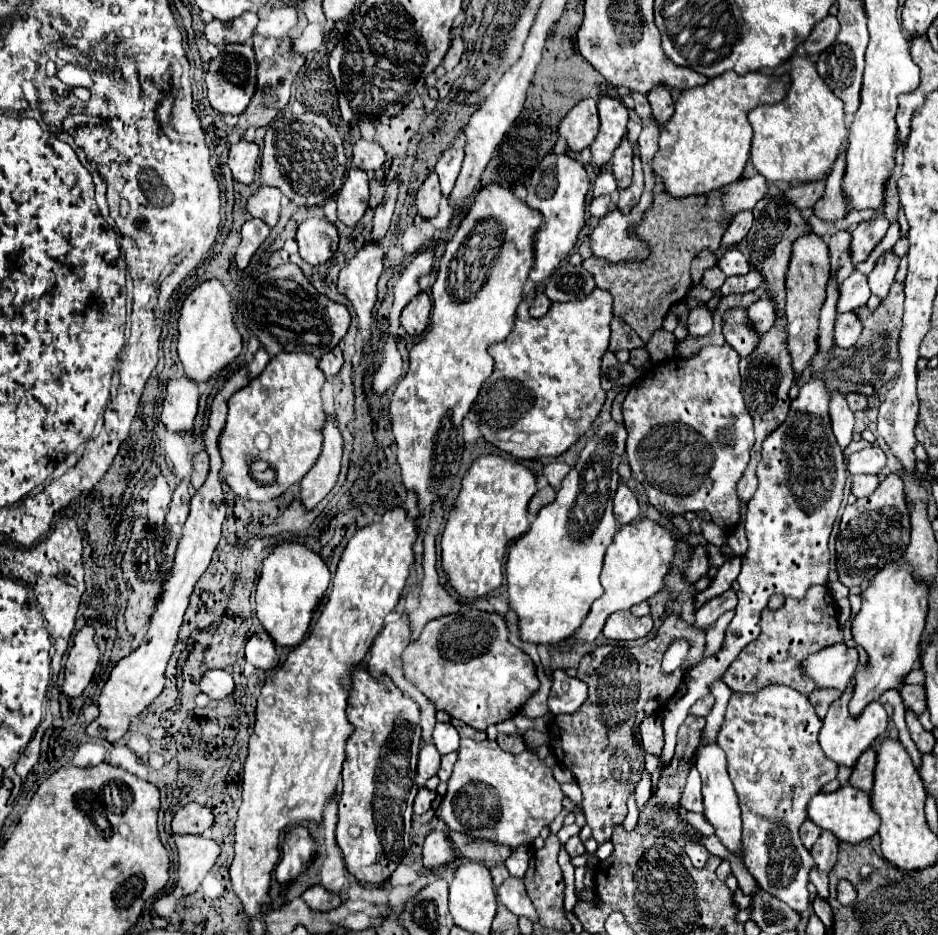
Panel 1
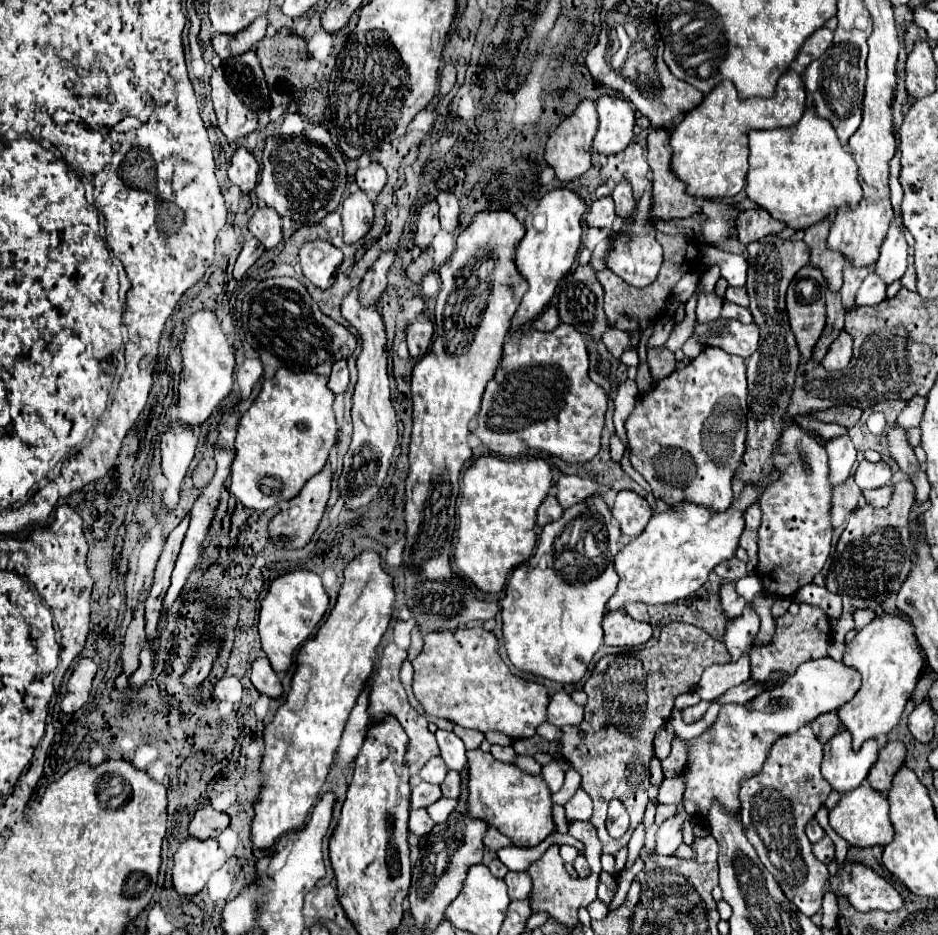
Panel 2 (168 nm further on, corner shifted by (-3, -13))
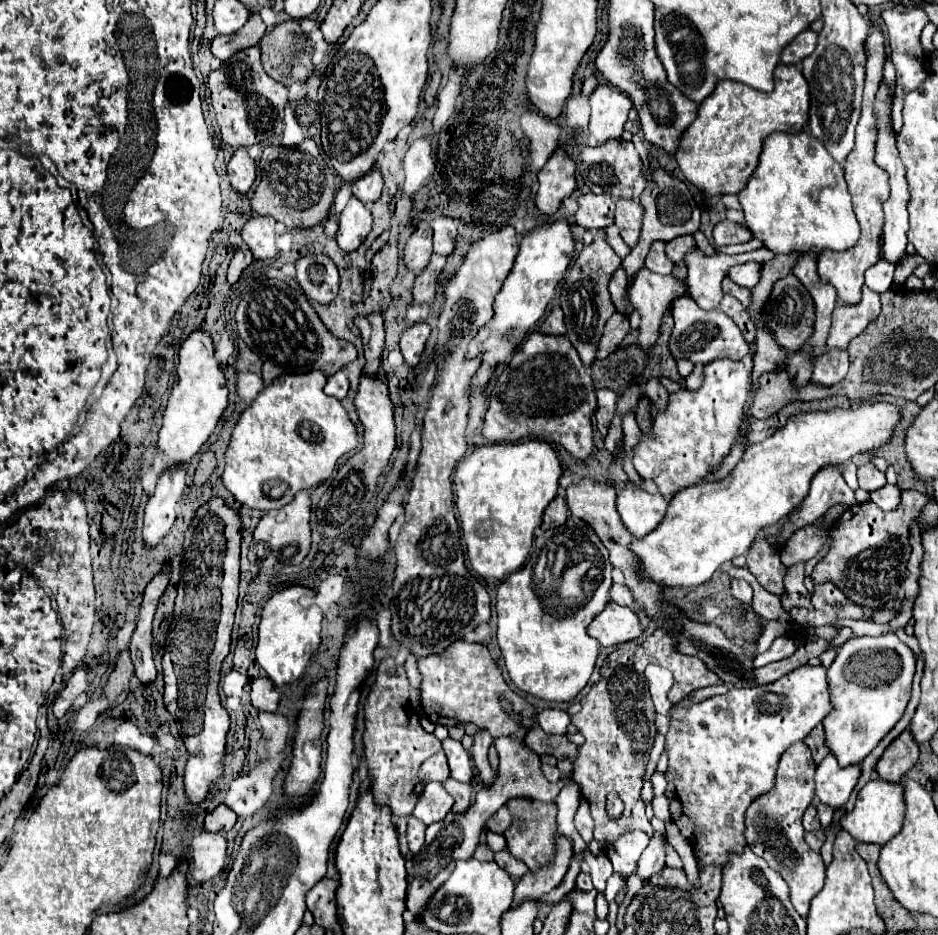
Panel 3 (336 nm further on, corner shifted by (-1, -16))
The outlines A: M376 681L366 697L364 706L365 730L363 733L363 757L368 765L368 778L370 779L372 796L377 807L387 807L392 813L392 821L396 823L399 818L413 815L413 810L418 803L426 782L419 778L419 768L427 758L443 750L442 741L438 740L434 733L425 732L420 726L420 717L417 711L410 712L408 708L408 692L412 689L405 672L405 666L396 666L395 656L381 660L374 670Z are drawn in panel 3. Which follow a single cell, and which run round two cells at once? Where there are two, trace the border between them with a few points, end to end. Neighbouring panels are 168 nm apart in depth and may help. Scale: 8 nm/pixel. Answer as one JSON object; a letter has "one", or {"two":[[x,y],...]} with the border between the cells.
{"A":"one"}

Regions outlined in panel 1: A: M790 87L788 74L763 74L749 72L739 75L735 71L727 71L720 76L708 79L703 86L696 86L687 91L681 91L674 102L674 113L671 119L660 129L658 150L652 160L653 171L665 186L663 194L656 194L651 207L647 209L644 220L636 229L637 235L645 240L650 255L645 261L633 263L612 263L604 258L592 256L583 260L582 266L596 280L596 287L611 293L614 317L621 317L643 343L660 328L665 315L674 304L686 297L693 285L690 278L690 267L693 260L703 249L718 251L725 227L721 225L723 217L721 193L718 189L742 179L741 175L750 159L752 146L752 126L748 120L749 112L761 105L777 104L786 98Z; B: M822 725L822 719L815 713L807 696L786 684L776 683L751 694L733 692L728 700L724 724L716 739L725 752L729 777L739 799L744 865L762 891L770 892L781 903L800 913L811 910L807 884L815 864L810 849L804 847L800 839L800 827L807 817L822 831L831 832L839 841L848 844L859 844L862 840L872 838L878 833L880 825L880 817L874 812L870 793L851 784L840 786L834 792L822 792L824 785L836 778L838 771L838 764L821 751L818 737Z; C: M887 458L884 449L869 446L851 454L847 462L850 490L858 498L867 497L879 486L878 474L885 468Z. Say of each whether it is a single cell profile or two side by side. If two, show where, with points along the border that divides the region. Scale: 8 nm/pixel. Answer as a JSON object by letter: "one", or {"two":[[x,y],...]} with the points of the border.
{"A":{"two":[[717,190],[682,197],[664,193]]},"B":{"two":[[821,792],[818,791],[808,802],[806,810],[808,816]]},"C":{"two":[[849,475],[859,473],[876,475]]}}

